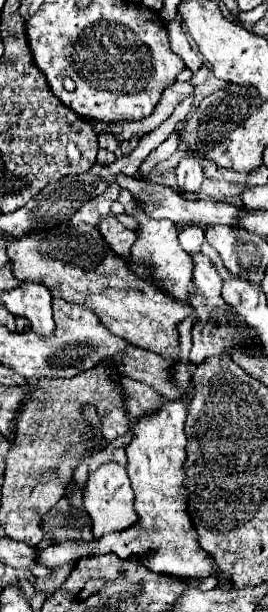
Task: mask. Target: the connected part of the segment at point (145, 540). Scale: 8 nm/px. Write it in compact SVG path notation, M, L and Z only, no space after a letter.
M166 401L164 407L160 409L160 413L144 417L136 425L130 427L132 433L134 433L134 439L126 449L126 455L128 455L126 469L128 469L128 477L132 481L132 489L136 493L134 509L140 515L138 523L132 525L130 529L120 531L120 533L108 533L98 541L90 541L90 543L86 543L86 541L66 541L66 543L48 547L38 555L38 563L46 565L46 567L60 567L60 565L70 563L72 559L76 561L76 559L82 559L82 557L88 557L88 555L114 553L120 559L138 557L140 563L154 573L168 574L170 577L176 577L176 579L204 579L204 577L216 575L220 589L232 589L234 587L232 579L222 569L218 569L216 561L198 545L196 529L192 529L190 513L188 513L188 507L186 507L188 505L188 489L184 487L184 483L186 483L186 473L184 473L184 461L186 461L184 421L186 421L186 409L188 409L186 405L188 405L186 401L172 401L172 403Z

